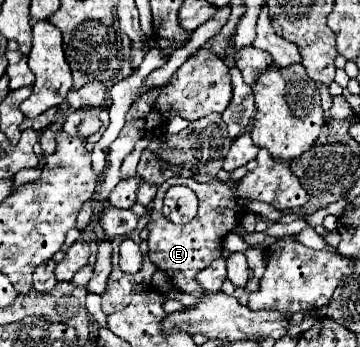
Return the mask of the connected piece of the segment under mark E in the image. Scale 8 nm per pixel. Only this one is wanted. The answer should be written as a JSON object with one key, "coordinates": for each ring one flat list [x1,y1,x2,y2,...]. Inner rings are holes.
{"coordinates":[[260,149,256,161,258,161,256,169,248,171,242,179,220,181,218,177,214,177,208,183,198,183,194,179,172,177,170,181,164,181,164,185,158,187,158,193,156,193,154,201,150,203,150,215,152,217,150,217,150,223,148,223,148,229,150,229,148,257,158,269,162,269,168,275,168,279,172,281,172,285,178,291,194,293,196,297,202,295,202,289,196,283,196,273,202,271,204,267,208,267,214,259,218,259,222,255,224,237,240,225,242,217,248,211,246,205,250,201,264,201,264,203,274,205,276,209,296,209,296,207,302,207,308,201,308,193,302,189,298,177,292,175,288,163,274,163,272,157,268,157,268,151,264,151,264,149],[172,185,190,187,200,201,198,215,186,225,176,225,176,223,168,221,162,213,164,193]]}

